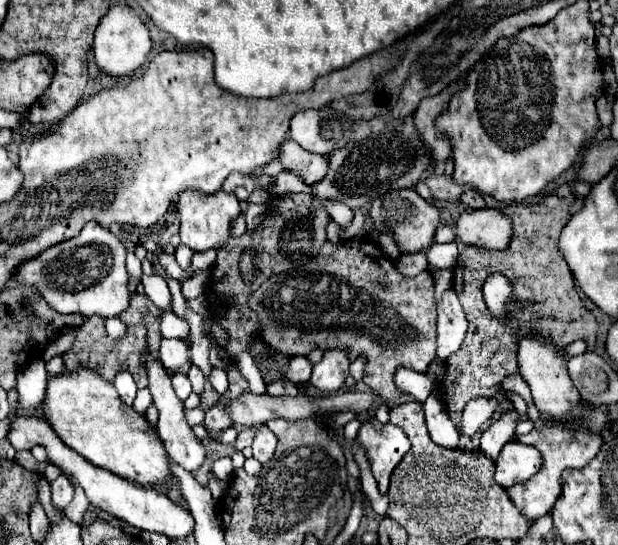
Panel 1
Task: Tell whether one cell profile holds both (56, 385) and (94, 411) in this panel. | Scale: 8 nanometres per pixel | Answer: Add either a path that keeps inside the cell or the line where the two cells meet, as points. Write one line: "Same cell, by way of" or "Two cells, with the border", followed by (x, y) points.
Same cell, by way of (80, 395)

